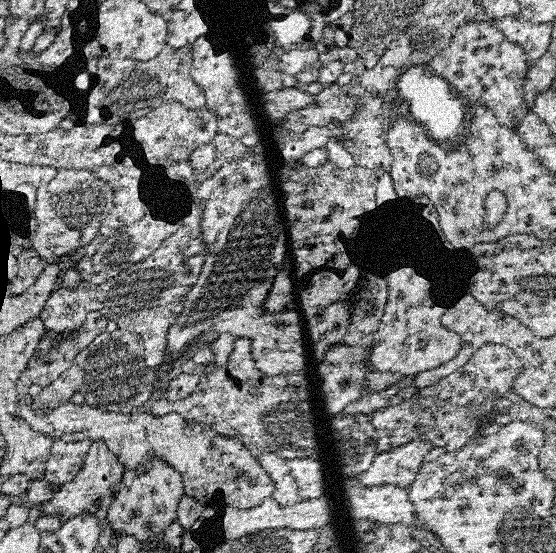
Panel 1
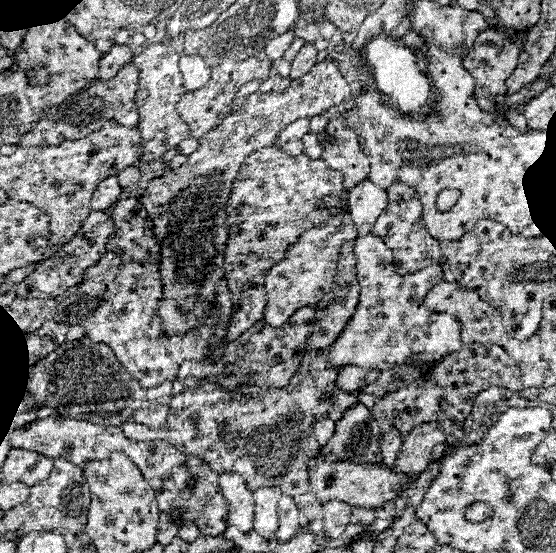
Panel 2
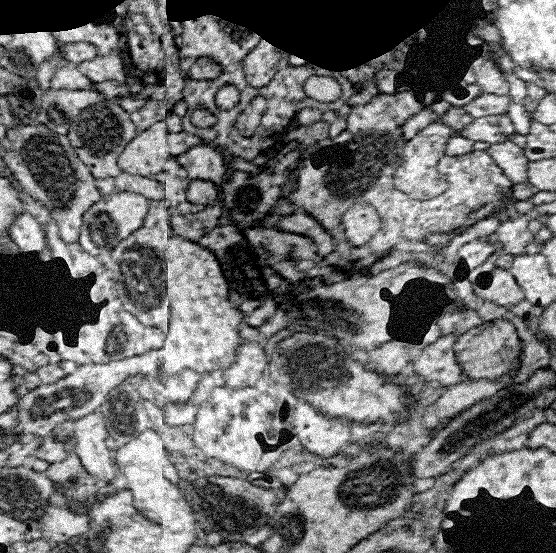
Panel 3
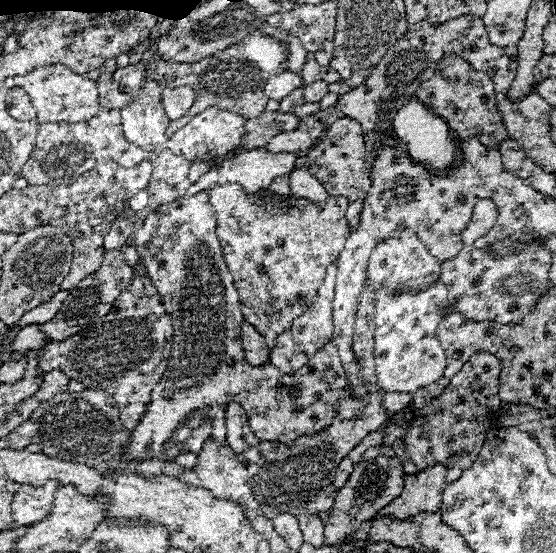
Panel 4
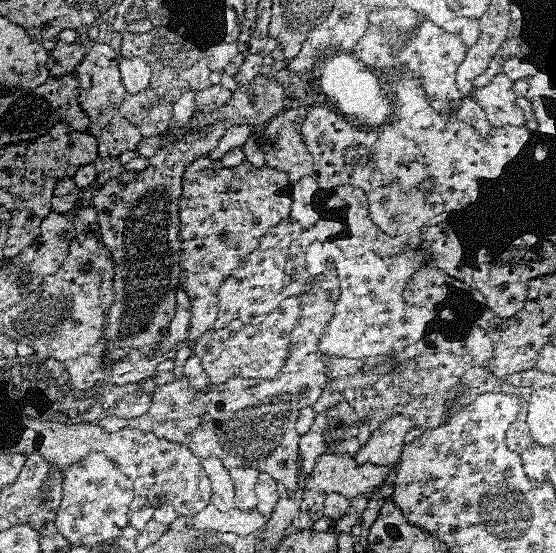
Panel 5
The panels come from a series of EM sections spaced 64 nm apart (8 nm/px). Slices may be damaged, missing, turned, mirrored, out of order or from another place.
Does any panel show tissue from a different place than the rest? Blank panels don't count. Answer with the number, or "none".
3

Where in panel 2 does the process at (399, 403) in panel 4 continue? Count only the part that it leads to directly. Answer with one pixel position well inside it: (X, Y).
(351, 380)

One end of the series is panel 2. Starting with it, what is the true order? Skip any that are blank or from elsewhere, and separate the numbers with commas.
2, 5, 1, 4

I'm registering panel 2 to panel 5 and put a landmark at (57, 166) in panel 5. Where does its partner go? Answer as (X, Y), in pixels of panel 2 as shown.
(103, 164)

